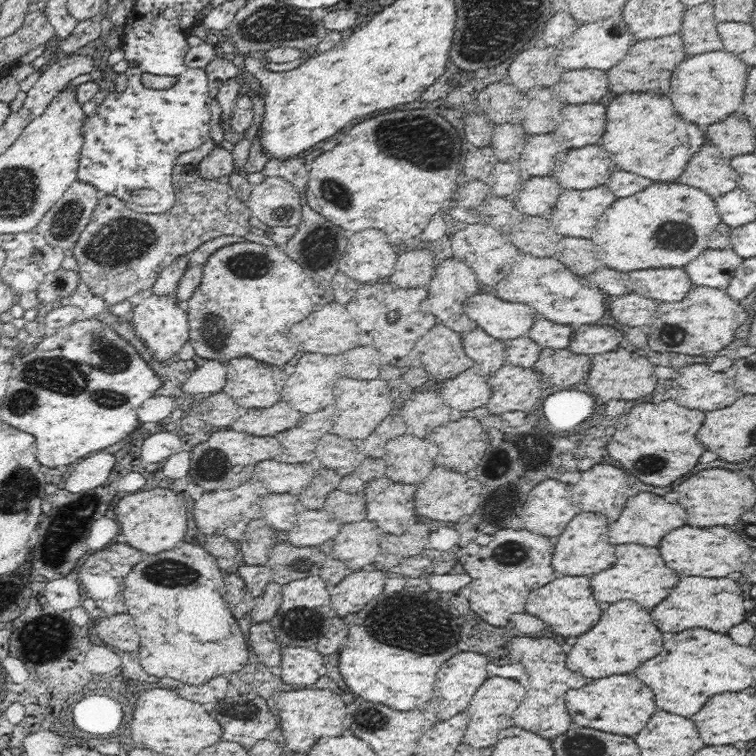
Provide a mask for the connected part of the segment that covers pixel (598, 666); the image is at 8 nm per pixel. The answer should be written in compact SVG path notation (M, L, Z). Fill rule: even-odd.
M620 600L616 604L610 604L608 610L602 612L600 622L592 630L576 638L576 644L568 654L566 666L592 680L612 674L630 674L644 660L656 656L662 650L662 644L662 632L652 624L650 614L632 600Z

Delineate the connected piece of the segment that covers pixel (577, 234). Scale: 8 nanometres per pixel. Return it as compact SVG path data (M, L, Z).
M597 186L592 190L584 189L564 189L556 210L552 214L552 228L563 237L572 238L592 238L597 232L594 226L597 226L598 216L616 200L616 195L610 190L609 186Z

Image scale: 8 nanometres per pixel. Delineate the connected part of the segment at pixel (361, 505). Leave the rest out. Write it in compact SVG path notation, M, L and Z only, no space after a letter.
M336 489L326 496L323 509L333 512L342 523L360 522L367 519L364 500L363 494L348 494Z

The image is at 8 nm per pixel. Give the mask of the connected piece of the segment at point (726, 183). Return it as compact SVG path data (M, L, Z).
M702 146L696 156L688 162L686 172L680 176L680 184L685 184L694 188L699 188L707 192L712 198L716 198L739 187L740 175L731 167L728 158L714 146Z

